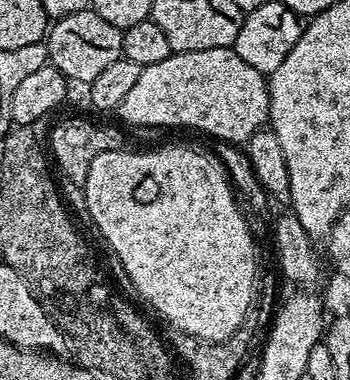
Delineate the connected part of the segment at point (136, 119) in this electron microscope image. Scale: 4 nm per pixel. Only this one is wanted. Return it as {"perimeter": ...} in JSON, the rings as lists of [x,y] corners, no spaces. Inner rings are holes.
{"perimeter":[[[215,48],[197,52],[173,52],[170,58],[154,62],[154,66],[140,69],[138,82],[122,98],[118,109],[128,124],[137,124],[140,128],[197,128],[208,136],[217,136],[220,142],[237,146],[243,145],[258,129],[268,124],[268,82],[265,73],[254,70],[232,48]]]}

